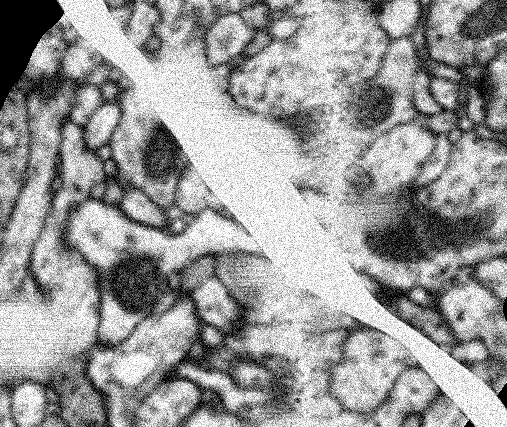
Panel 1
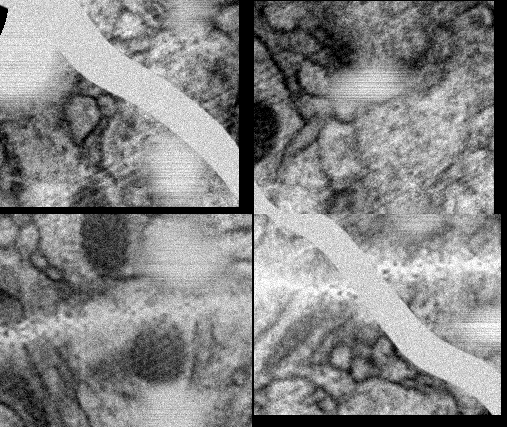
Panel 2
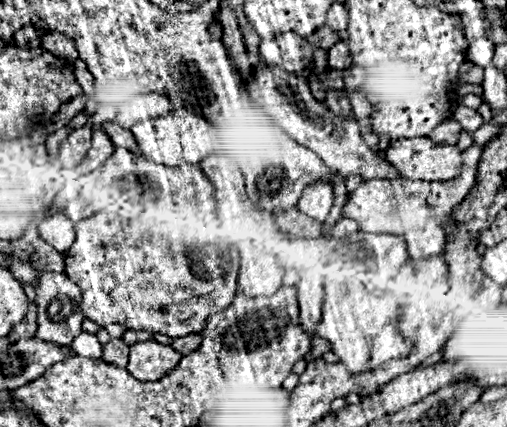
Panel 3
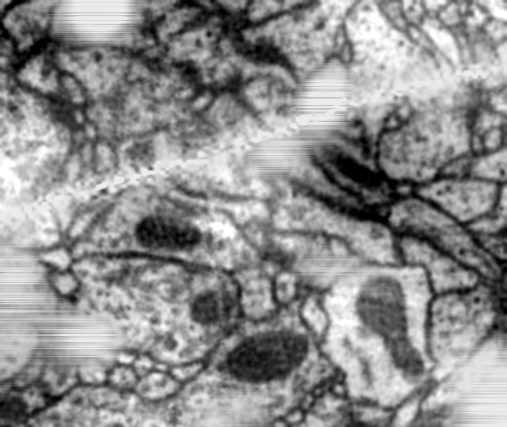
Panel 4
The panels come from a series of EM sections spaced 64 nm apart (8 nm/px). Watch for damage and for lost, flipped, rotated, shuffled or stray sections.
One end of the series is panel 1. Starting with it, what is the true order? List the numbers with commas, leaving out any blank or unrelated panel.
1, 3, 2, 4

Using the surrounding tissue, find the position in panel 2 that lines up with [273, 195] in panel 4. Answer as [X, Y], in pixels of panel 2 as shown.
[263, 257]

